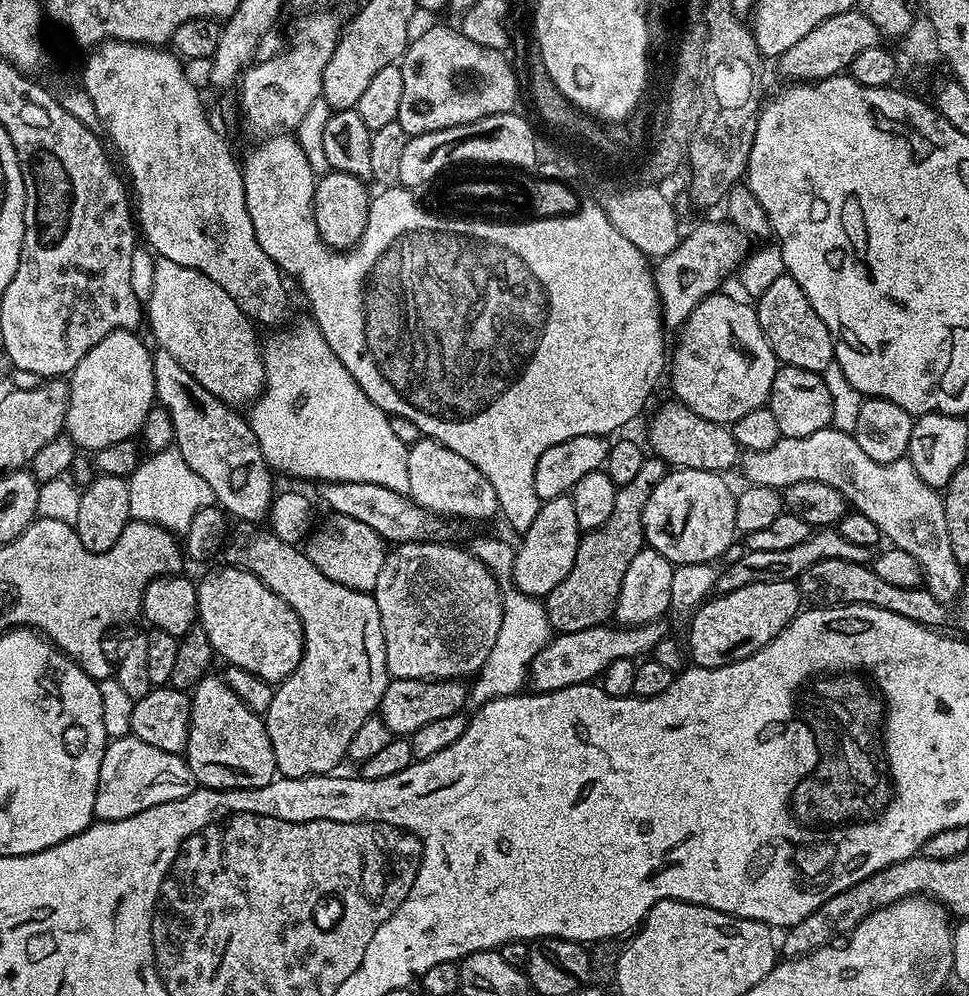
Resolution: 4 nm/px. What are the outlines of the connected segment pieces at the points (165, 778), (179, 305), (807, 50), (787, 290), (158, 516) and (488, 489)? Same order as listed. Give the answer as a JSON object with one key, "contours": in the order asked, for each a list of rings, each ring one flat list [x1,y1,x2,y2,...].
{"contours":[[[131,734,112,740,104,752,102,766,98,770,98,790,94,794,94,817,97,821,130,818,142,810,160,808,162,802,174,802,186,798,186,794,197,791,198,785,187,759,179,752,158,750,150,742,142,742]],[[157,259,155,263,152,268,152,297,146,300,146,324,152,327,152,336,160,343,159,347,169,352,186,374,206,386,206,390,222,402,233,406,255,404,264,393,264,357,261,341,256,341,257,329,253,321,240,309,238,302,234,302,218,282,214,282,214,278,190,270,190,266,178,266,178,262]],[[858,10,834,14,834,18,826,18,822,26,814,26,806,38,794,42,790,50,779,56,780,72,788,82,815,82,838,76,851,69,854,58,858,58,862,50,870,50,870,46,880,44,881,40,880,31,874,22,870,22,870,18,866,18,866,14]],[[785,274,774,281,758,297,754,307,758,314,758,322,762,326,762,334,766,334,781,365,822,374,826,366,833,363,836,346,832,342,830,330,826,330,826,322,822,322,822,318,814,314,810,298,802,294,802,286,798,286,798,282,794,282,792,276]],[[175,446,145,455,132,475,127,477,127,482,132,519,160,524,173,534,187,533,194,522,194,516,214,504,210,486,206,486,206,482,198,478,190,466,186,466,186,458,182,458]],[[421,438,411,444,406,470,410,470,407,495,431,512,439,512,445,518,461,516,464,520,488,520,492,515,497,515,500,503,494,486,486,482,486,474,482,474,474,462,466,462,462,454,454,454,454,450,436,440]]]}

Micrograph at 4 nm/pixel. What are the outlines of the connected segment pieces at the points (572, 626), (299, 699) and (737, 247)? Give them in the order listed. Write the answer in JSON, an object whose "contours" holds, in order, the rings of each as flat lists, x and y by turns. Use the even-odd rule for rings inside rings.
{"contours":[[[645,458,642,462,642,471,626,486,616,489,614,498,614,511,611,512,610,518,602,526,598,526,593,532,584,532,580,538,578,546,578,558,574,558,574,566,570,566,570,574,550,590,550,594,543,597,542,603,546,614,548,615,548,625,557,633,573,632,583,628,592,628,596,624,608,624,613,619,618,594,622,590,622,578,626,578,626,566,646,547,644,539,644,527,642,526,642,510,646,510,646,501,650,499,650,494,658,482,670,471,669,465,665,464,659,458]],[[240,522,231,529,222,549,222,560,225,565,240,568,244,572,252,572,269,590,278,594,278,598,282,598,296,611,304,631,304,653,300,659,300,665,285,680,281,680,275,685,270,710,263,713,266,734,270,734,270,746,274,746,274,762,277,773,285,780,301,780,307,776,326,776,335,773,339,769,336,767,342,762,345,763,350,738,354,738,355,732,362,727,362,722,366,722,366,718,377,715,382,702,382,694,386,694,386,686,390,679,386,666,386,646,382,634,382,614,378,614,378,602,375,595,372,592,363,592,362,590,354,590,350,586,342,586,342,582,334,582,330,578,326,578,326,574,322,574,322,570,318,570,318,566,314,566,314,562,310,562,307,551,303,547,290,542,282,542,282,538,273,534,271,527,261,526,256,522]],[[727,219,708,220,705,224,694,225,689,232,687,229,680,245,670,254,659,257,654,268,656,289,660,295,660,314,664,317,665,329,683,328,698,302,714,292,721,291,723,284,720,283,731,272,733,275,739,269,749,251,749,237]]]}

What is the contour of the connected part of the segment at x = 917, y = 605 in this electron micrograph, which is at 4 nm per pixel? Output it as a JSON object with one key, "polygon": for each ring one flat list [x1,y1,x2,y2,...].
{"polygon":[[826,558,826,562,814,562,810,570,800,575,801,597,809,605,822,608,839,608,841,606,859,606,861,608,877,608,890,610,890,614,902,614,902,618,910,618,910,622,918,622,931,628,939,625,945,609,928,593,927,587,903,588,894,586,878,578,878,574,868,564,846,562,842,558]]}

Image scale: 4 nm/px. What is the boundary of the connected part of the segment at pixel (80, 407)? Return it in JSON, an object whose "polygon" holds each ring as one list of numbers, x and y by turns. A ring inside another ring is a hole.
{"polygon":[[126,330,106,334,106,338,102,338,102,342,98,342,67,377,68,409,64,432,75,442,77,449,108,447,133,439,143,429,146,414,157,403,157,398,153,353,148,352,138,337,136,332]]}

